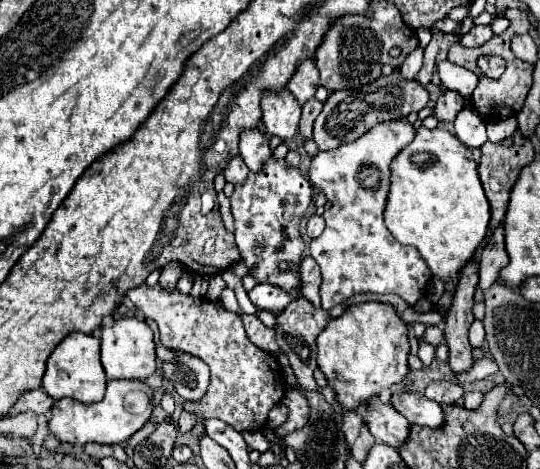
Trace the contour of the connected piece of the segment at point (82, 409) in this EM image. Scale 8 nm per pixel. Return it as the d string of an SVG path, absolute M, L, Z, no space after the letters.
M109 381L107 393L99 403L79 403L75 399L59 399L51 407L49 433L55 435L61 443L85 445L89 441L101 445L125 443L133 433L137 433L151 417L151 389L145 383L137 381Z

